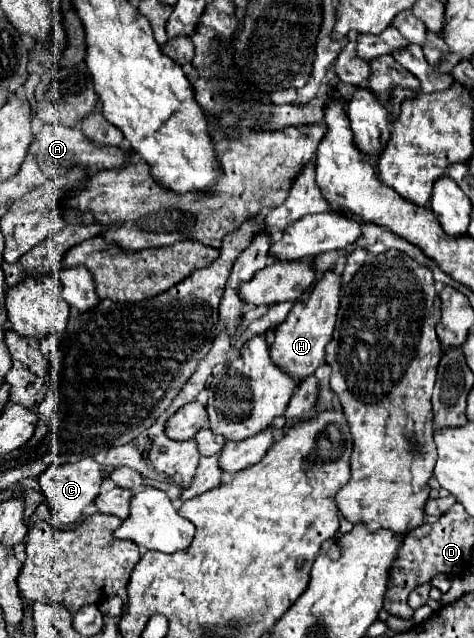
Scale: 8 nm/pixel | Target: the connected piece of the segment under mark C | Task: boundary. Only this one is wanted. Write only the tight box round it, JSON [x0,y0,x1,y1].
[37,457,103,525]

